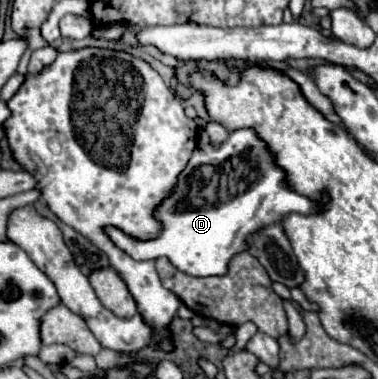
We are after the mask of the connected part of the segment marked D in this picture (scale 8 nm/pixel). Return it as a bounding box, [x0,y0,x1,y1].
[103,129,331,277]

